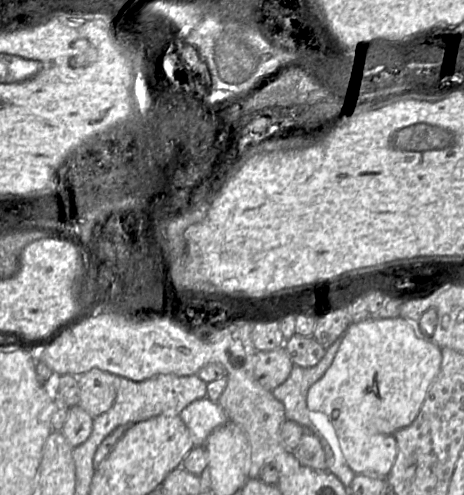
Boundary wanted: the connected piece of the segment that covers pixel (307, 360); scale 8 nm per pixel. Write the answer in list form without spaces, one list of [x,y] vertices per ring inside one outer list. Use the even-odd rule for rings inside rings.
[[[294,334],[283,344],[289,358],[295,366],[311,368],[317,365],[325,355],[326,349],[312,336]]]

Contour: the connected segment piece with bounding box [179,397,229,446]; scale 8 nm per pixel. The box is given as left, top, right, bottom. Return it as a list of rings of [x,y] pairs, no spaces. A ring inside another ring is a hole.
[[[207,397],[190,403],[179,416],[195,439],[195,446],[204,445],[215,429],[229,422],[220,405]]]

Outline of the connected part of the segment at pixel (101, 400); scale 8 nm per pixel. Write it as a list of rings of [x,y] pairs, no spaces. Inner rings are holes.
[[[98,369],[78,376],[79,406],[93,418],[107,412],[115,402],[119,377]]]

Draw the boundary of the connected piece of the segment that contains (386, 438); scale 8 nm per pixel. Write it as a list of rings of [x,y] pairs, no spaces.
[[[402,317],[368,318],[352,323],[325,374],[308,390],[306,406],[309,416],[321,411],[329,431],[340,443],[348,466],[357,474],[386,478],[397,456],[395,434],[408,427],[417,417],[427,391],[441,366],[441,348],[417,333],[415,327]]]

